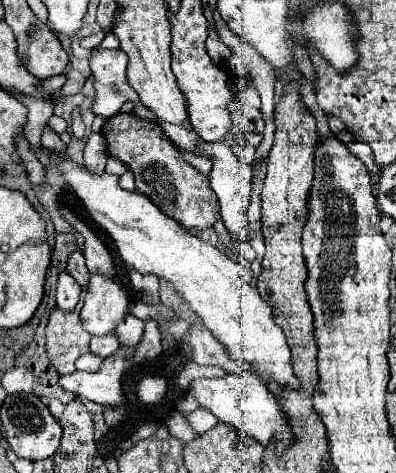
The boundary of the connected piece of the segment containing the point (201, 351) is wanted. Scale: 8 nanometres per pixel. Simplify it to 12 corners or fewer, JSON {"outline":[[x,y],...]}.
{"outline":[[203,324],[181,342],[193,348],[197,364],[225,370],[235,364]]}

